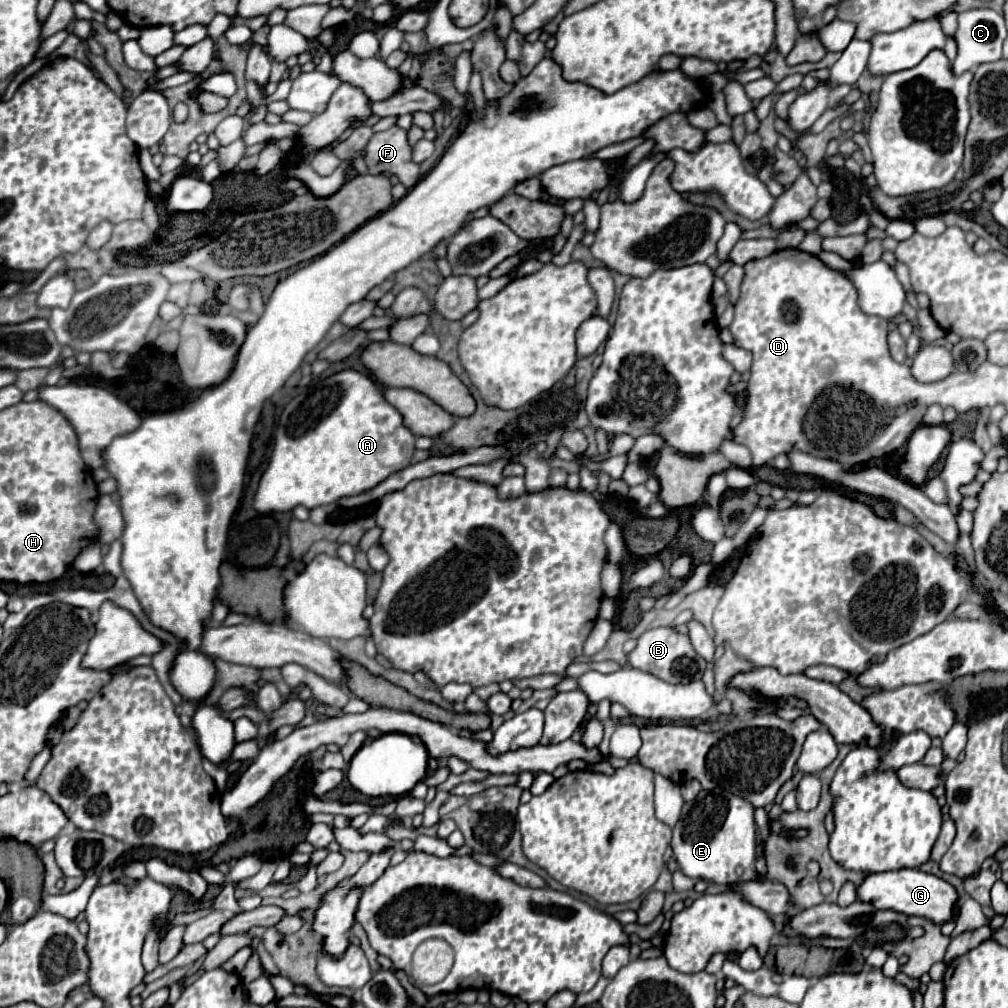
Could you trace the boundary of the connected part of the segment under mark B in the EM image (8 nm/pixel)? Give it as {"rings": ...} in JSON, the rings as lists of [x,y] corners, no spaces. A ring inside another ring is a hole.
{"rings":[[[653,628],[643,632],[641,638],[637,640],[637,648],[629,654],[629,666],[655,674],[657,678],[671,684],[687,684],[693,680],[701,680],[707,662],[701,656],[697,656],[689,636],[683,636],[673,628]]]}

